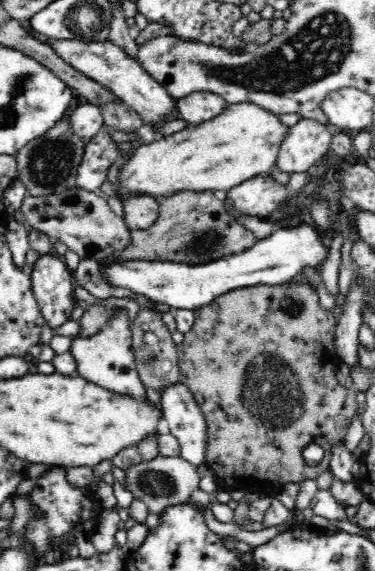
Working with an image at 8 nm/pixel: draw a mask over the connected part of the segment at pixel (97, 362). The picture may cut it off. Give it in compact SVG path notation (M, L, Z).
M116 308L116 313L109 319L110 321L106 321L106 327L102 327L97 338L73 339L70 352L78 364L77 375L116 393L134 396L134 398L146 398L144 385L136 369L131 344L133 319L130 318L126 308Z

